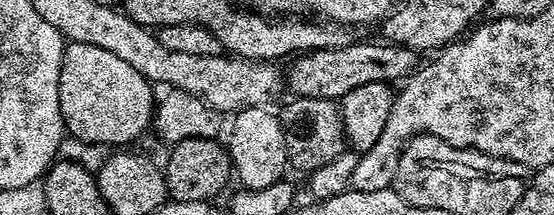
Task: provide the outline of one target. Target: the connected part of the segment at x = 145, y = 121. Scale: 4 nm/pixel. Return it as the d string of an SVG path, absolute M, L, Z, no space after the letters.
M69 43L65 46L63 63L59 71L59 107L61 108L61 118L65 121L65 127L68 136L77 137L79 140L86 141L89 144L101 144L108 147L125 147L128 141L133 141L146 128L150 128L153 115L155 112L155 96L153 97L154 86L135 67L130 67L128 63L123 63L123 59L118 59L111 51L103 51L103 47L91 47L87 43Z

